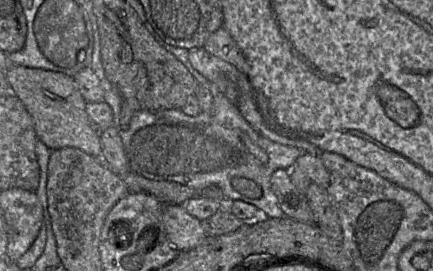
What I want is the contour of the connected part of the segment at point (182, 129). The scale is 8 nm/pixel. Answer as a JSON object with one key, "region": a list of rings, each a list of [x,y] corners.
{"region":[[[95,28],[91,69],[105,91],[104,102],[112,108],[114,125],[121,137],[131,172],[197,190],[216,185],[223,191],[227,205],[239,200],[255,205],[261,217],[285,216],[271,189],[271,176],[277,169],[291,170],[297,158],[304,153],[302,150],[273,142],[259,134],[240,114],[237,106],[217,90],[212,91],[213,106],[209,112],[201,111],[196,116],[189,116],[179,109],[140,110],[133,114],[128,128],[119,129],[122,100],[117,88],[105,76],[98,28]]]}

